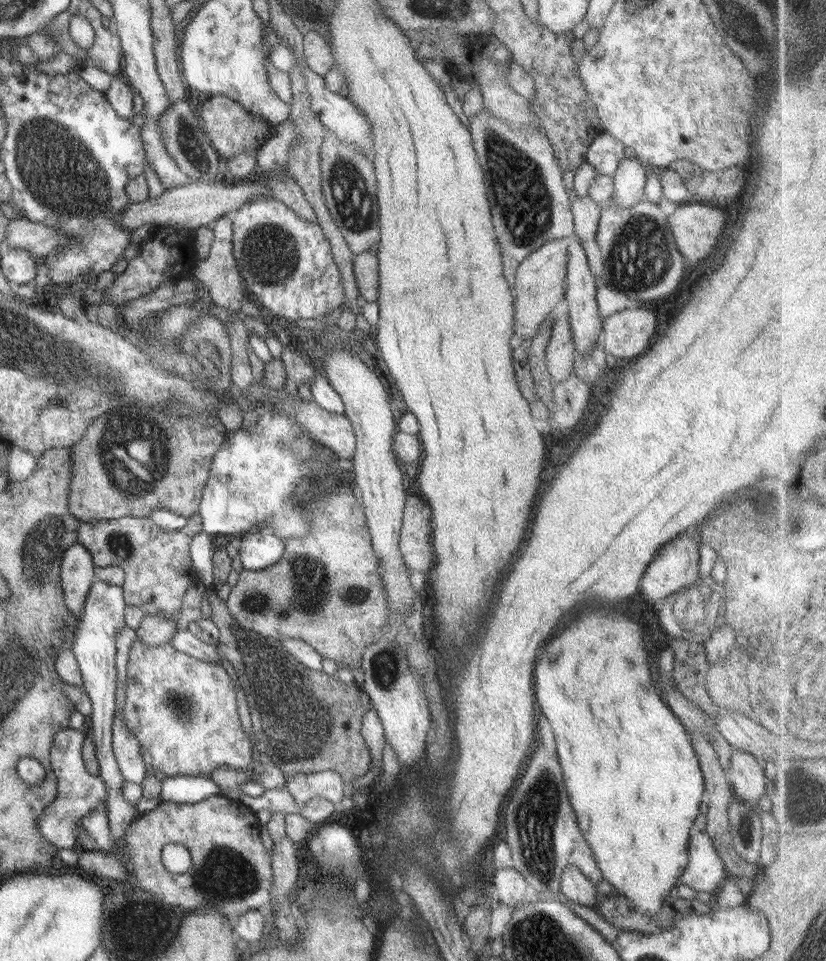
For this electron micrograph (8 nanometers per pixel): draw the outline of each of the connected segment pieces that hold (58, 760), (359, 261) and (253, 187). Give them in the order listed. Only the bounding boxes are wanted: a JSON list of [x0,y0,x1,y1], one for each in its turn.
[[37,729,107,849],[353,249,379,302],[117,180,269,230]]

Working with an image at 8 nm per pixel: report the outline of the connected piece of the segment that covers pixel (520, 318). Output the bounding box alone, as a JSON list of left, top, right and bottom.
[514,239,569,342]

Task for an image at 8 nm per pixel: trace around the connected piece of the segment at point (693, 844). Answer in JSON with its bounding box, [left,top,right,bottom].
[679,832,726,895]

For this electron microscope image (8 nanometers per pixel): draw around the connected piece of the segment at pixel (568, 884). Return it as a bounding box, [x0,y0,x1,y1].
[560,866,596,907]

